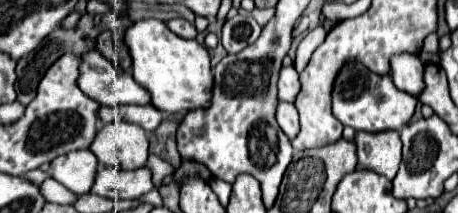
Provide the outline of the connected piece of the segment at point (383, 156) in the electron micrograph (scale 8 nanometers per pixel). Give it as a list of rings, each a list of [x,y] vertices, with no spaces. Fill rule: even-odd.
[[[397,130],[359,132],[355,136],[359,170],[373,170],[393,180],[401,164],[401,138]]]

